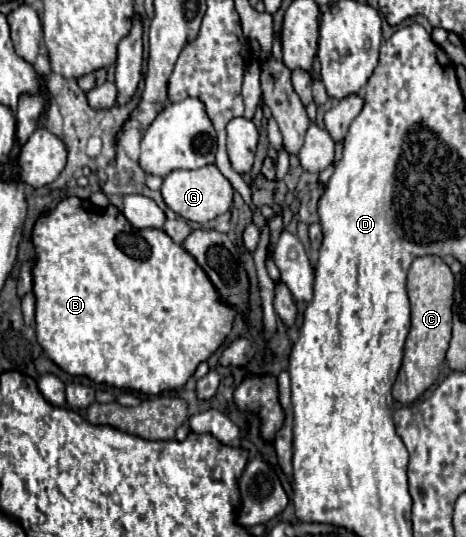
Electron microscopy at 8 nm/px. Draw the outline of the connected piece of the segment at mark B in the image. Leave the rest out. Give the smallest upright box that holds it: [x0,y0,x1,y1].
[34,198,236,396]

